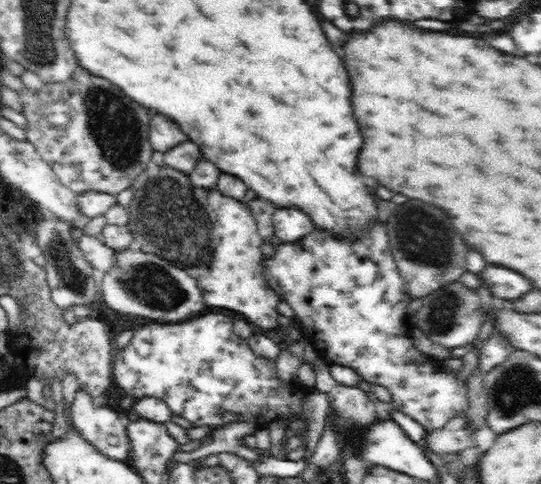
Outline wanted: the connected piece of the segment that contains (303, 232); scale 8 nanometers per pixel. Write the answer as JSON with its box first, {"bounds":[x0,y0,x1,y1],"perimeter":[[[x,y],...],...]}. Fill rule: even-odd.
{"bounds":[273,208,315,243],"perimeter":[[[280,208],[273,216],[275,235],[286,243],[296,242],[310,234],[315,226],[300,208]]]}

